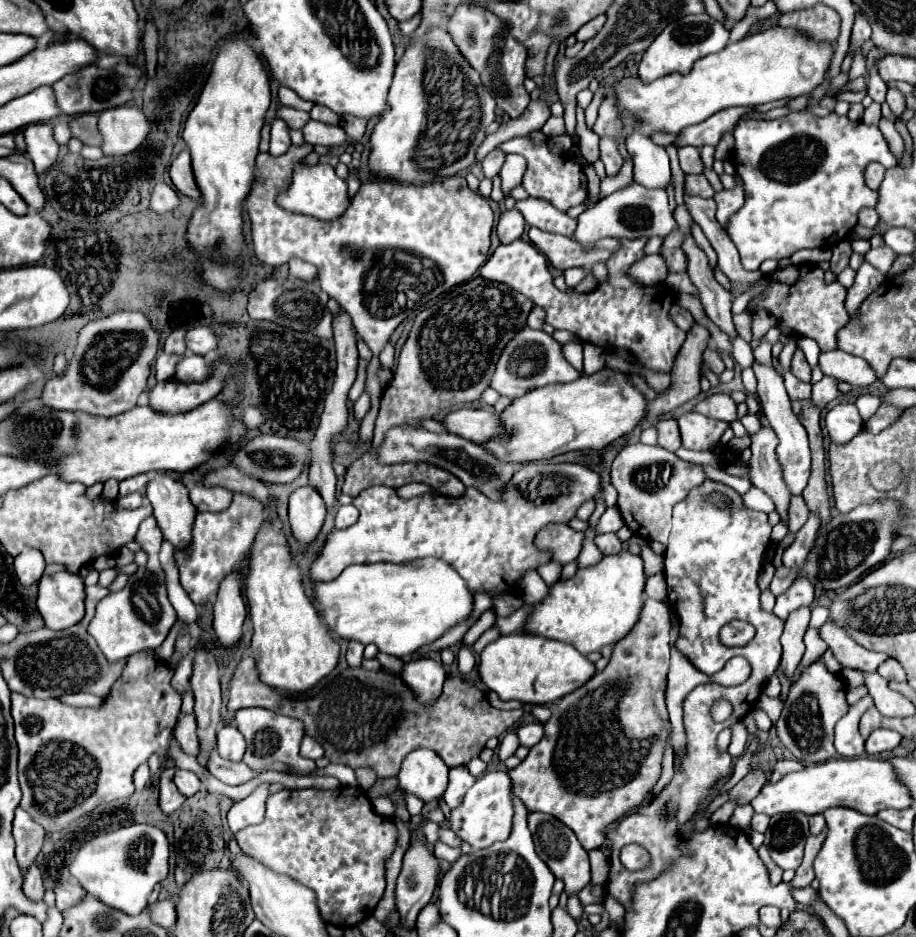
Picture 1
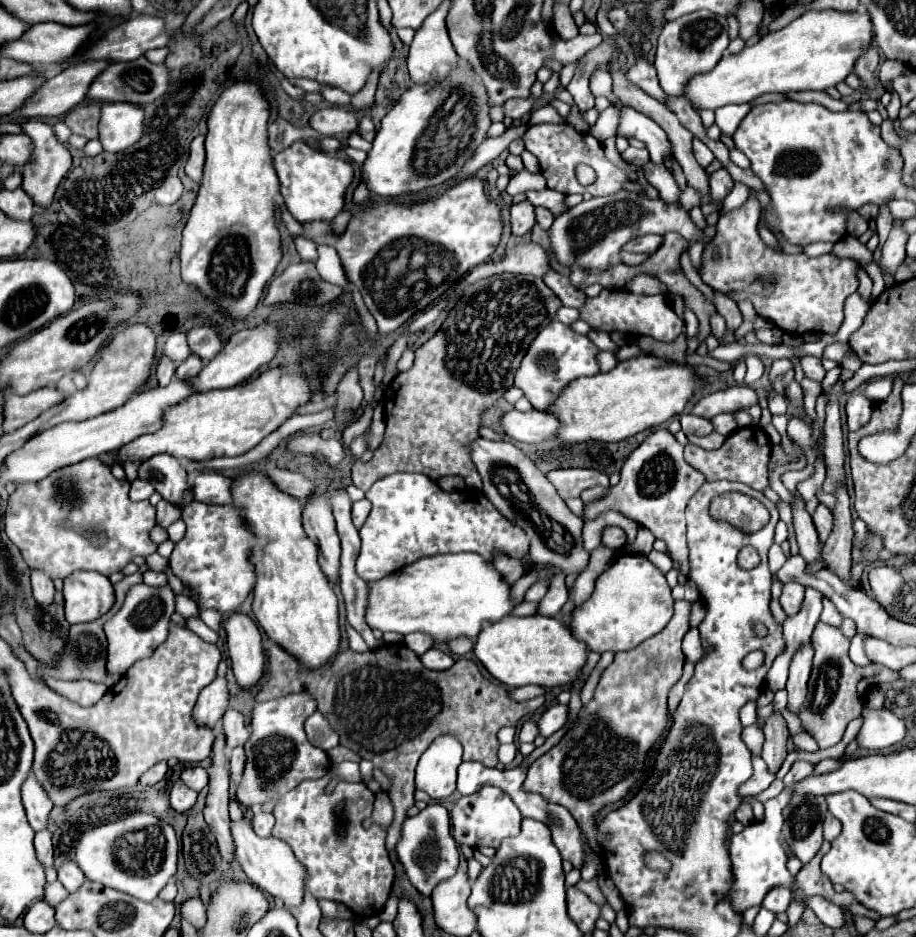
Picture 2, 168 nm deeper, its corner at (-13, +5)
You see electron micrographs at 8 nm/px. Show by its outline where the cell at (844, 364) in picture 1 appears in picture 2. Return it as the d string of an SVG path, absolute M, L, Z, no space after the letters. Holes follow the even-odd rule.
M829 344L825 350L823 350L823 358L831 358L835 362L841 364L843 356L849 354L849 346L847 344Z

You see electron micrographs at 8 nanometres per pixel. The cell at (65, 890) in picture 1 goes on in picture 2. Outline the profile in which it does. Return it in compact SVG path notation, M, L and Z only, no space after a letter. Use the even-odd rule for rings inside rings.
M69 860L69 862L63 862L59 868L57 868L57 878L59 878L59 882L67 888L67 892L73 892L73 890L77 890L83 882L85 882L85 876L83 876L83 872L81 872L81 868L73 862L73 860Z

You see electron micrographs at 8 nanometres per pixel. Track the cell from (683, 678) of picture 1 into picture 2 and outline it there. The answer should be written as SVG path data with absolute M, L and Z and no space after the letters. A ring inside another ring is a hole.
M691 628L685 638L683 638L683 654L689 662L697 664L701 658L703 658L703 646L701 646L701 640L699 640L699 630L697 628Z

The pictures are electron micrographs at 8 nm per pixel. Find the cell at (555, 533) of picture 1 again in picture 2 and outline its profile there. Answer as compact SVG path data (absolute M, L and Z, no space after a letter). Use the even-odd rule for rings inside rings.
M479 438L471 444L471 456L483 478L485 496L497 506L497 510L501 510L501 514L505 514L505 518L509 518L509 522L529 534L533 562L553 564L563 574L581 574L589 564L589 552L583 550L581 538L583 520L567 508L545 474L539 472L539 468L517 446L505 440L491 442Z

